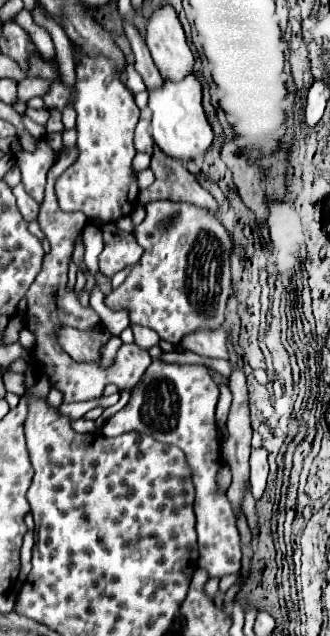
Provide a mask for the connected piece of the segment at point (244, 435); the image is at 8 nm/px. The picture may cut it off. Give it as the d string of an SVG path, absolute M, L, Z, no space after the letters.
M229 346L231 352L231 360L233 360L233 374L229 378L229 388L233 392L233 402L231 402L231 410L229 410L229 418L227 418L227 438L221 444L221 452L223 452L223 460L229 464L231 474L233 474L233 484L227 490L227 498L233 504L233 508L241 506L243 500L243 490L249 486L249 454L251 454L251 424L249 424L249 402L247 402L247 382L245 382L245 374L243 368L235 364L235 350Z

